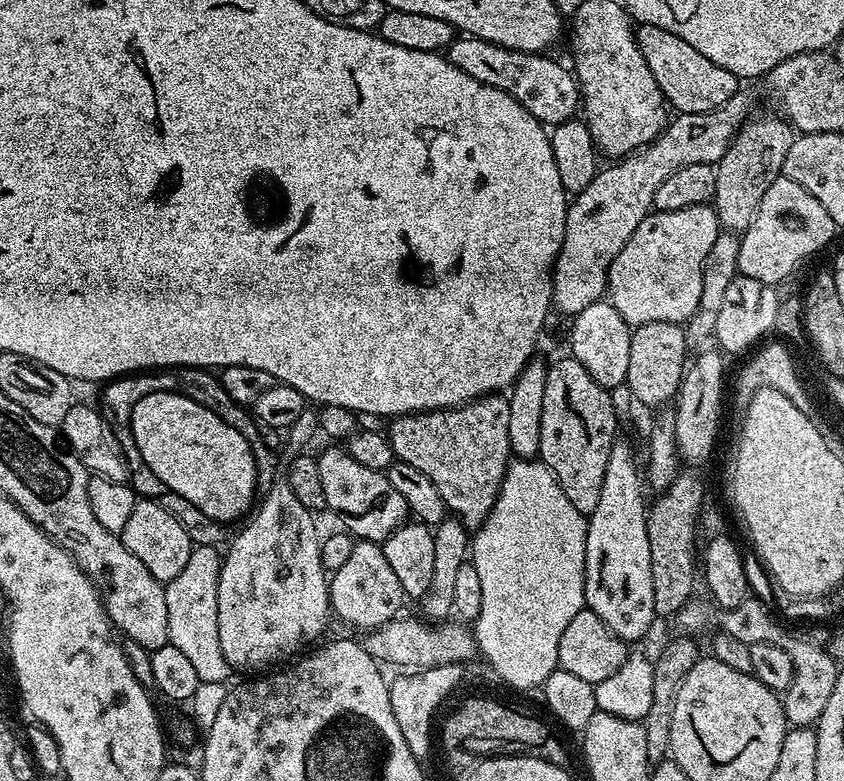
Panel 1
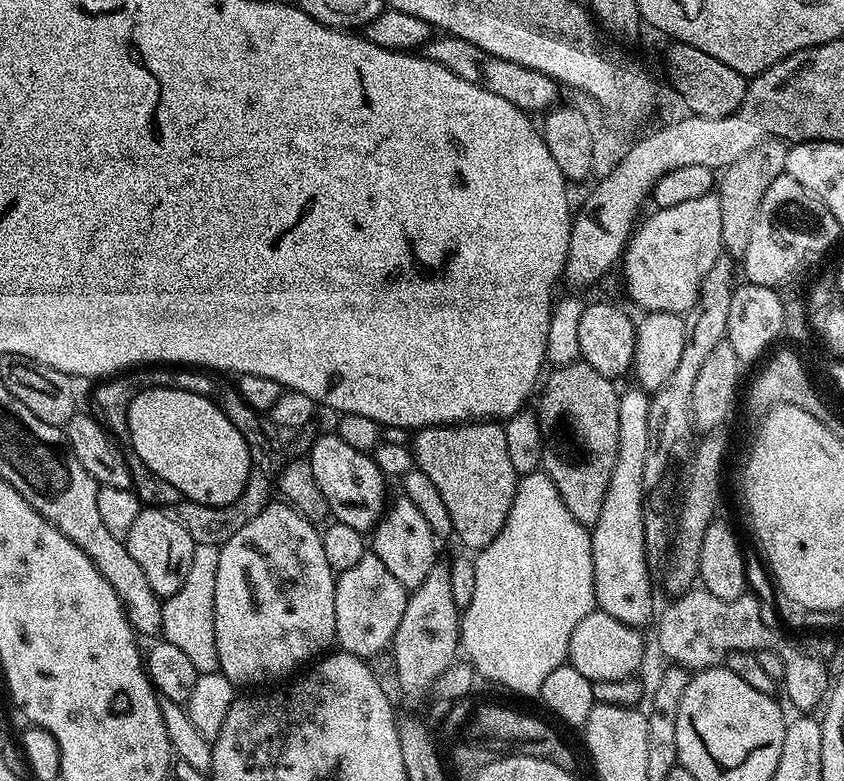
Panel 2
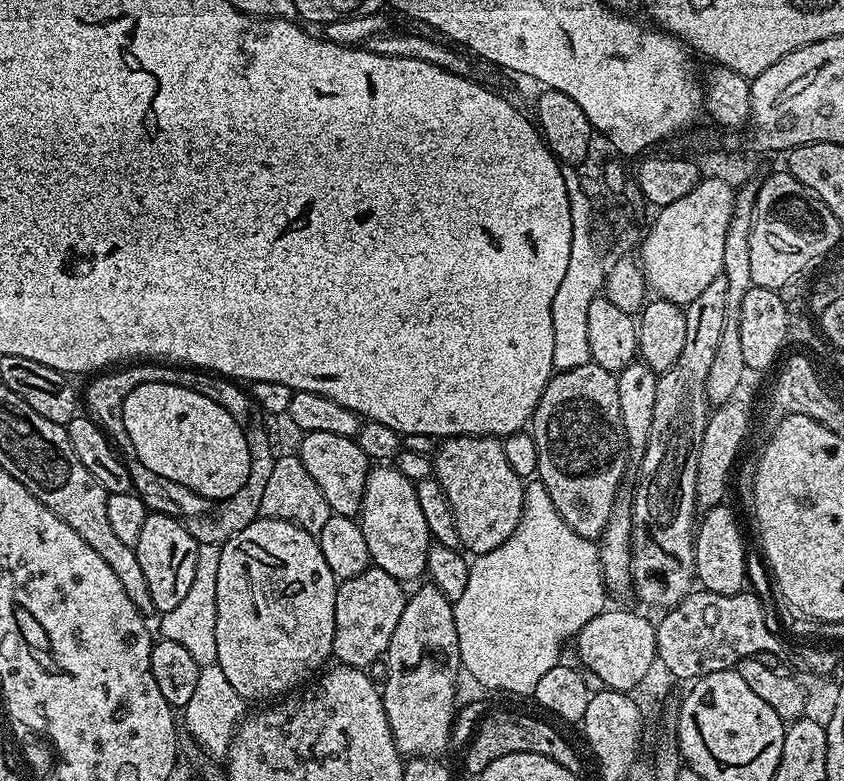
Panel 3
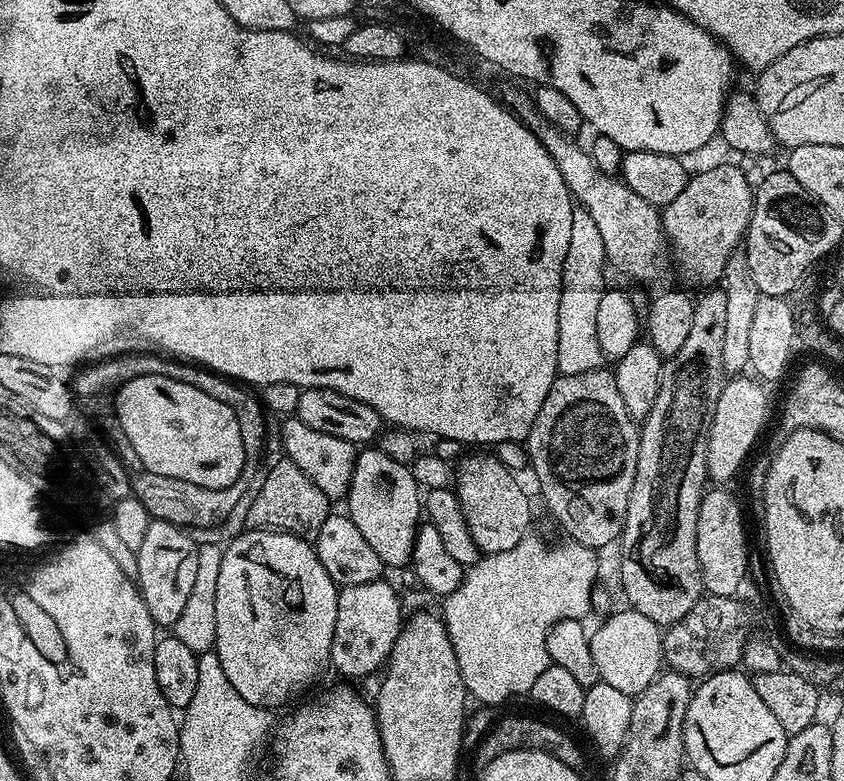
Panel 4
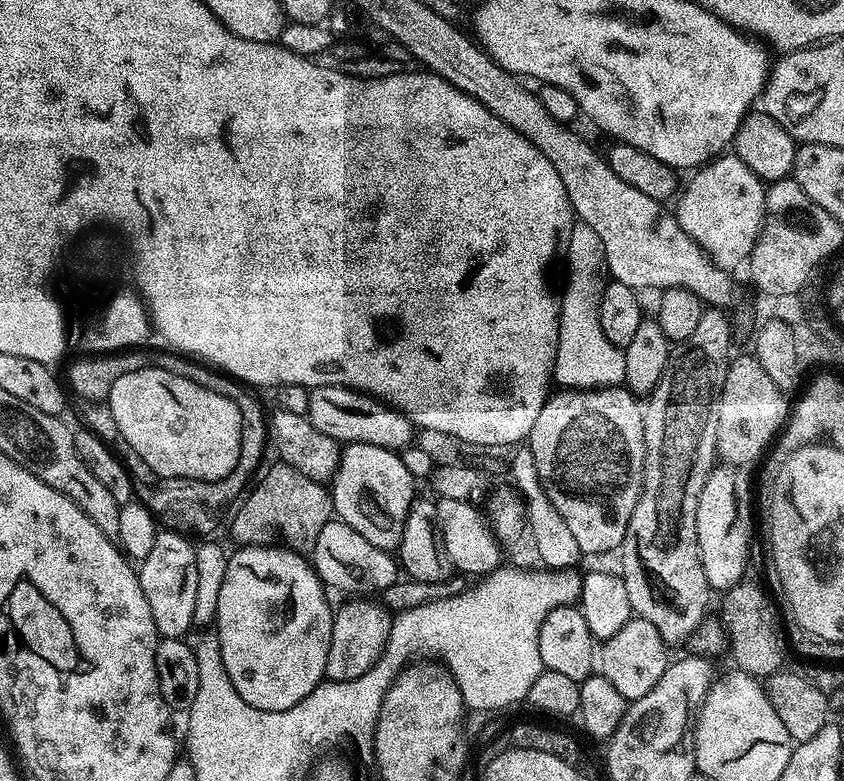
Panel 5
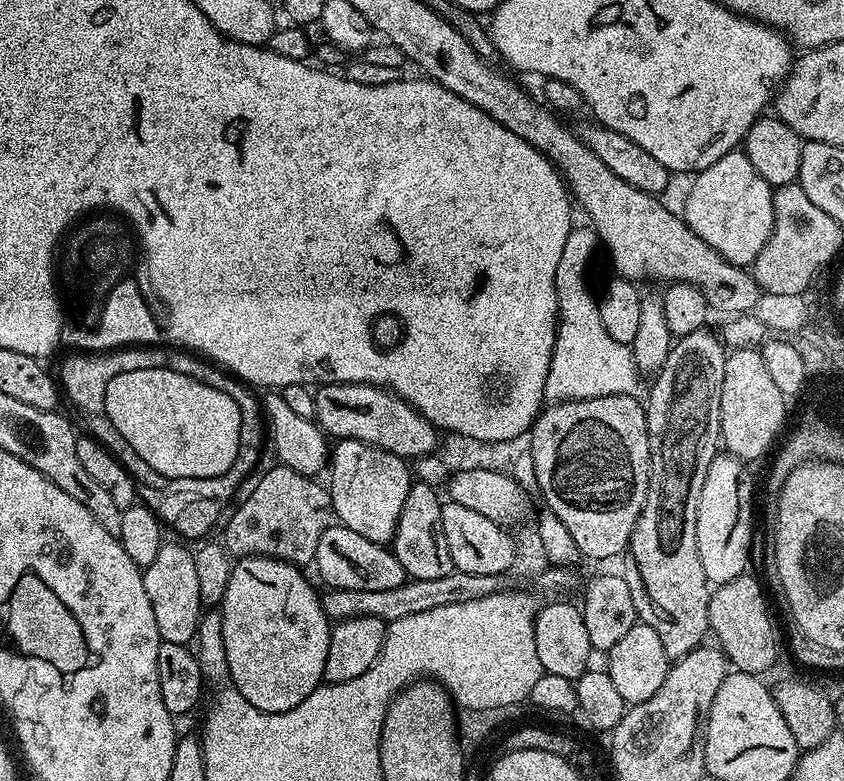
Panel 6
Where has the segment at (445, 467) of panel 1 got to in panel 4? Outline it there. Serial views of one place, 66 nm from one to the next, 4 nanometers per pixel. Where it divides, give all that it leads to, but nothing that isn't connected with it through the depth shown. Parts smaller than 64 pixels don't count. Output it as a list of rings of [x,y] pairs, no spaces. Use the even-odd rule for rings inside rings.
[[[495,454],[468,456],[461,462],[460,468],[458,464],[455,469],[454,491],[460,500],[460,509],[466,518],[466,526],[470,526],[470,538],[474,538],[481,553],[493,556],[502,550],[514,550],[514,546],[518,546],[518,542],[522,542],[529,535],[528,527],[532,524],[532,504],[516,478],[518,478],[517,473],[504,466]]]

